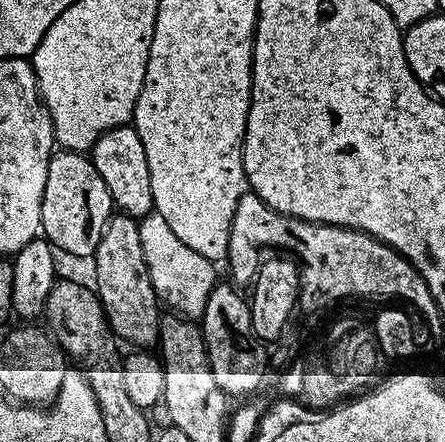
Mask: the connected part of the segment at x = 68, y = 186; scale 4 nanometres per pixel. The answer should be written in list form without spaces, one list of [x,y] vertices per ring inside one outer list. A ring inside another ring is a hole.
[[[54,151],[47,166],[47,186],[43,190],[41,207],[41,232],[44,239],[58,253],[92,258],[97,252],[99,238],[103,238],[103,230],[114,212],[111,194],[107,186],[103,186],[103,178],[99,178],[92,159],[79,152]]]

